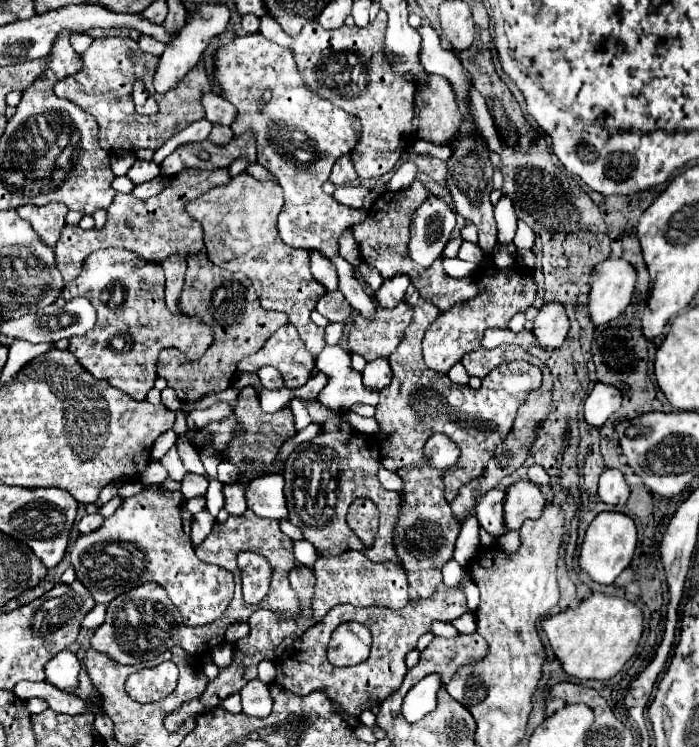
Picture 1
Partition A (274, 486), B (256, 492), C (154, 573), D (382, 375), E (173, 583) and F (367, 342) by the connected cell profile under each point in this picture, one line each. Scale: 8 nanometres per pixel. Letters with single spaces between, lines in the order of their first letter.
A B
C E
D
F

